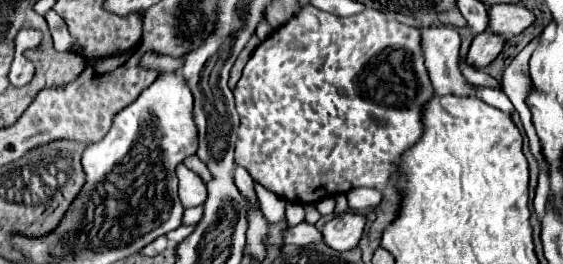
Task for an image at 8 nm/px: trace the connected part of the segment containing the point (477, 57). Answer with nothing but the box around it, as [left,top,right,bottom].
[466,31,506,69]

